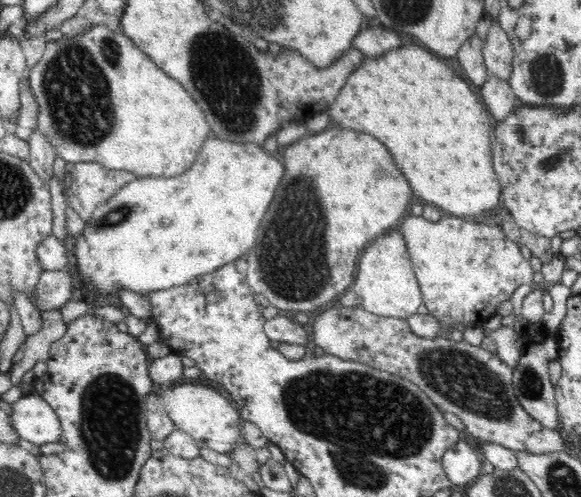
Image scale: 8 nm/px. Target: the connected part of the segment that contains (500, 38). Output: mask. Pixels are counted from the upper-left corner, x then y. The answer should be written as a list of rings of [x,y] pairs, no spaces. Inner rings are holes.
[[[496,19],[487,31],[482,54],[487,71],[508,82],[512,75],[512,59],[515,54],[508,34]]]

